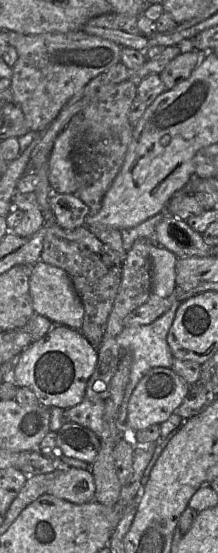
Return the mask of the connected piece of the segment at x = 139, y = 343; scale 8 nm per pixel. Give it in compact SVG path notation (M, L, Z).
M180 301L175 302L166 312L155 319L153 322L133 327L125 327L122 332L117 336L117 344L119 345L122 352L127 352L131 355L132 362L129 373L129 381L125 388L123 401L119 408L118 413L118 426L121 435L123 431L130 429L127 426L127 406L129 398L140 381L140 379L152 368L164 367L171 368L173 363L173 356L168 346L166 336L175 318L176 311L180 305Z

